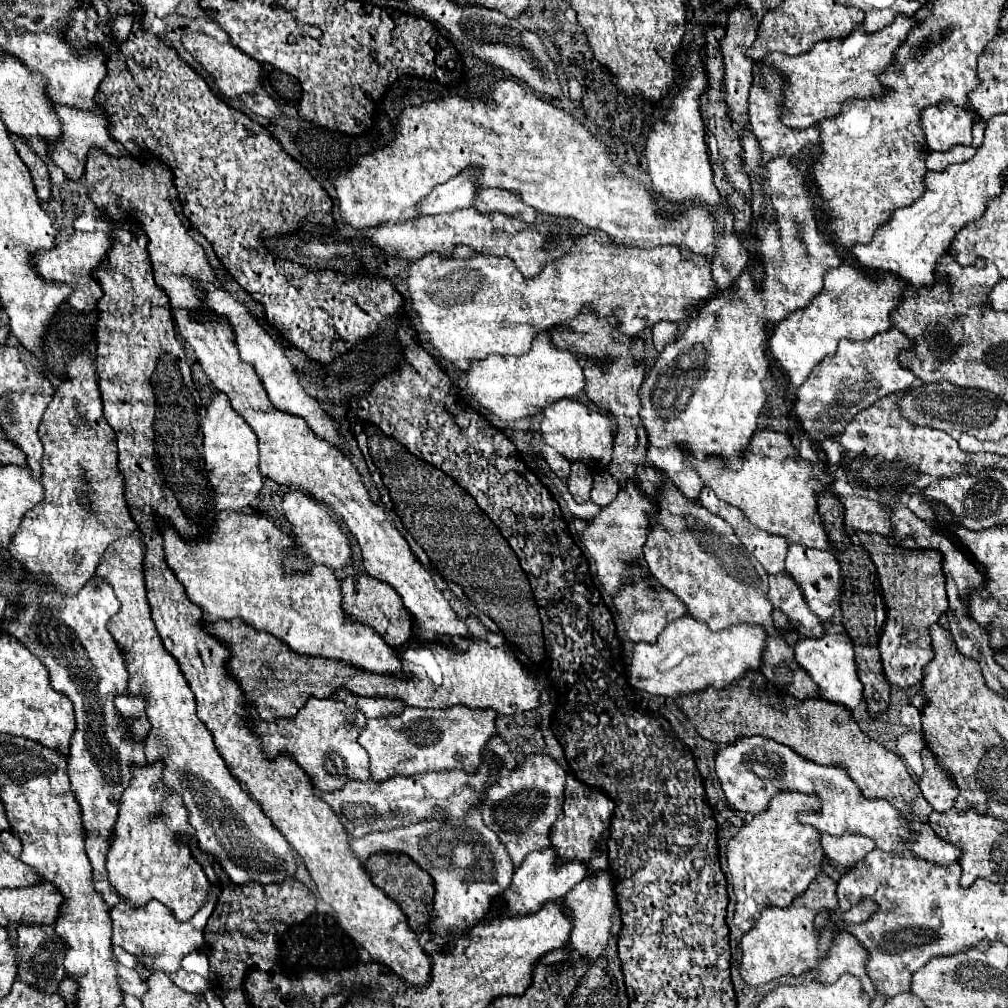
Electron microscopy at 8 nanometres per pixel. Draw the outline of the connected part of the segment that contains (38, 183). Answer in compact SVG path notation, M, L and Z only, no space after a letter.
M17 141L17 153L33 177L33 185L35 185L35 193L37 193L39 201L47 201L51 195L51 181L49 181L45 163L29 149L29 145L25 141Z

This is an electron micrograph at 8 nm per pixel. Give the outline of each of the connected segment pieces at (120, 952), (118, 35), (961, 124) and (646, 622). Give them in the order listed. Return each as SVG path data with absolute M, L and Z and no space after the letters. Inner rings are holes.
M119 946L113 947L113 953L115 953L115 957L117 957L117 961L119 961L121 965L125 965L125 967L129 967L129 969L135 969L137 959L135 959L131 953L127 953L125 949L121 949Z
M117 17L113 21L113 35L117 41L125 41L133 25L133 17Z
M941 101L941 105L931 105L921 111L921 127L925 133L925 141L931 151L949 151L953 145L971 145L971 127L973 117L967 109L953 105L951 101Z
M647 577L647 579L635 581L633 585L625 585L617 595L617 599L613 599L613 605L619 613L619 619L623 621L627 637L633 643L639 643L639 641L653 643L669 621L687 615L685 605L681 605L681 601L673 593L669 593L669 589L661 587L655 577Z

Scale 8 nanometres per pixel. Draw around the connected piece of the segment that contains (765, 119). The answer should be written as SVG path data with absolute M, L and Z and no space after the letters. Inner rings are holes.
M767 65L761 67L761 73L755 77L751 93L749 93L749 119L751 119L751 131L757 135L757 141L763 149L763 153L771 157L787 155L787 157L797 157L801 149L807 145L817 145L819 141L819 127L813 125L809 129L791 129L781 123L781 105L783 105L783 93L781 93L781 83L783 79L777 77L775 69L769 69Z

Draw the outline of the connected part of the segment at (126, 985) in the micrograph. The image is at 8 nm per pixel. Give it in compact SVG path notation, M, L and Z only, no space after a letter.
M135 971L135 975L119 975L119 983L121 983L123 993L135 995L135 997L139 997L139 999L149 991L147 983L139 977L139 973L137 973L137 971Z

